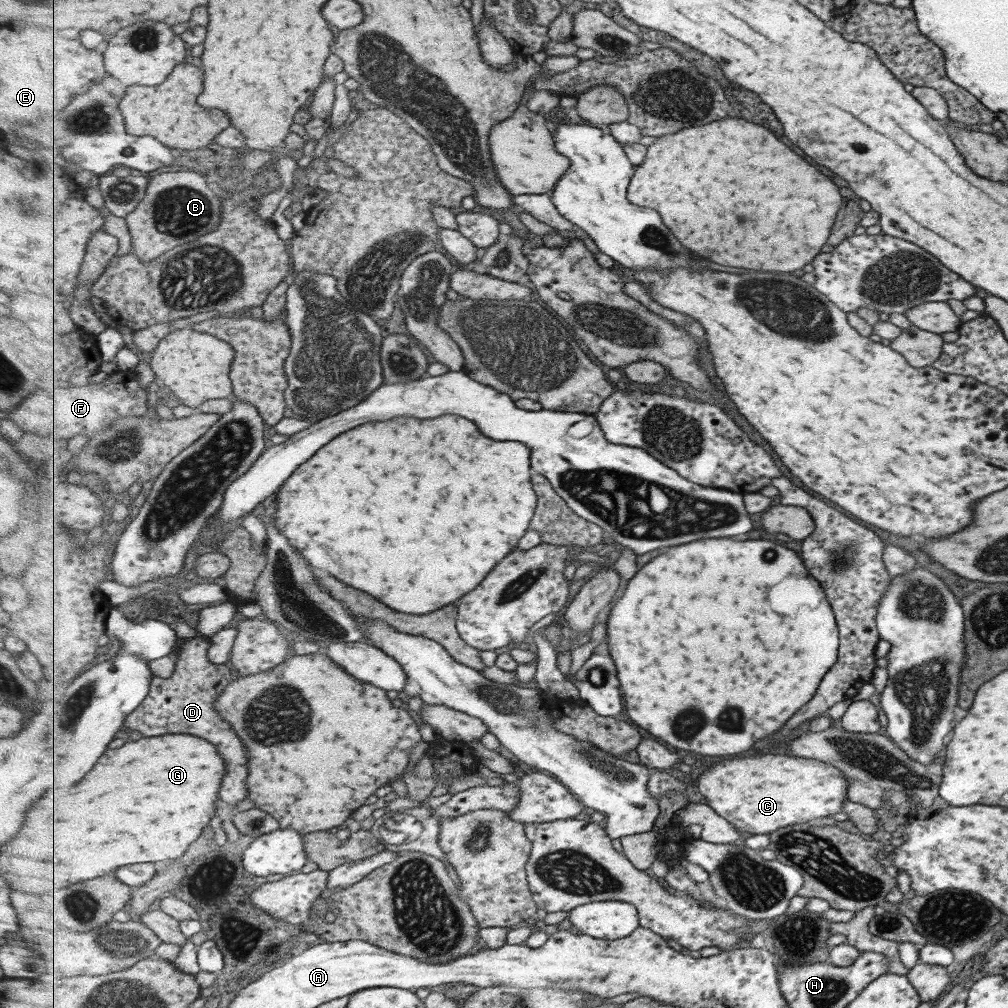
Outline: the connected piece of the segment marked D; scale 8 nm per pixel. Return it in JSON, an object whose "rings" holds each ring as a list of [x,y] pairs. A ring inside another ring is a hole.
{"rings":[[[203,637],[190,638],[181,641],[174,648],[174,652],[178,654],[177,664],[173,676],[169,678],[153,677],[150,686],[150,694],[147,696],[143,704],[139,706],[134,713],[131,713],[126,720],[126,726],[132,731],[137,730],[145,737],[161,737],[166,734],[192,734],[201,738],[207,738],[209,742],[213,742],[219,752],[223,754],[225,762],[227,762],[227,778],[223,780],[223,794],[221,798],[229,804],[239,804],[245,801],[249,794],[247,788],[247,778],[249,778],[249,766],[247,766],[247,756],[245,756],[245,748],[241,738],[237,736],[235,730],[231,730],[233,726],[229,721],[223,718],[216,706],[217,699],[220,694],[231,684],[233,674],[229,670],[228,664],[215,664],[209,658],[209,649],[211,648],[211,639],[208,641]]]}

